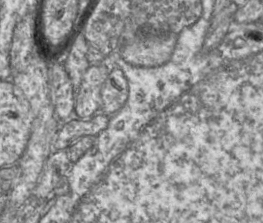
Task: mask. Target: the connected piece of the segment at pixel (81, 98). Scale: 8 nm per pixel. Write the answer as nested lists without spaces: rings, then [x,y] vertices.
[[[110,63],[90,65],[82,77],[79,90],[76,92],[74,116],[88,119],[101,111],[101,89],[110,71]]]

